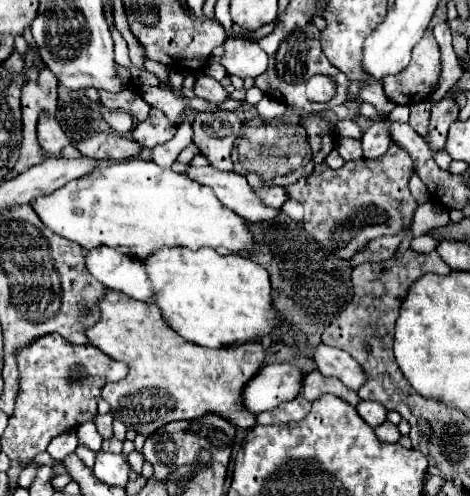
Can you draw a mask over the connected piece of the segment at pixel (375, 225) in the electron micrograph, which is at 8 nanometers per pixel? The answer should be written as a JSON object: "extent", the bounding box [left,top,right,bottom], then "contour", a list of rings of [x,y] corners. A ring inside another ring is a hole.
{"extent":[288,142,416,258],"contour":[[[396,142],[388,152],[376,160],[352,160],[344,162],[340,170],[328,168],[328,164],[314,166],[308,178],[300,178],[288,186],[290,198],[304,206],[304,228],[328,250],[340,258],[352,258],[364,250],[370,240],[386,234],[398,234],[410,226],[416,202],[408,190],[408,180],[414,174],[412,158]]]}

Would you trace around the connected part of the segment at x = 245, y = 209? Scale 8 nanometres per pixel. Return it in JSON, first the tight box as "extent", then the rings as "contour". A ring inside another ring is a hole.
{"extent":[188,166,280,222],"contour":[[[190,166],[188,176],[200,180],[200,184],[208,184],[224,206],[232,208],[236,214],[250,222],[270,222],[280,214],[280,210],[266,206],[250,188],[246,178],[236,172],[220,172],[212,166]]]}

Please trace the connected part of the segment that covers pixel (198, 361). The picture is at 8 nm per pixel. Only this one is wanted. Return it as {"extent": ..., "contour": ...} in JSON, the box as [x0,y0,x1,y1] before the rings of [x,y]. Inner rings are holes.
{"extent":[88,290,264,436],"contour":[[[114,290],[104,294],[100,310],[102,318],[88,330],[88,338],[92,346],[114,360],[124,360],[130,368],[126,378],[110,382],[102,390],[102,398],[110,404],[110,414],[122,420],[126,428],[150,436],[168,422],[194,420],[206,414],[216,414],[244,430],[256,426],[256,414],[248,412],[242,404],[242,390],[264,364],[264,348],[260,342],[224,350],[192,344],[164,322],[154,302],[136,302]]]}

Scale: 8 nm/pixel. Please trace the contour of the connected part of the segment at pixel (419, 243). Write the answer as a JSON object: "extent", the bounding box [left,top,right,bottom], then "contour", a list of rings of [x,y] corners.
{"extent":[412,234,438,254],"contour":[[[428,234],[418,236],[418,238],[414,238],[414,240],[412,240],[412,250],[422,252],[422,254],[428,254],[428,252],[436,250],[436,246],[438,246],[438,240],[434,240],[434,238],[432,238],[432,236],[428,236]]]}

